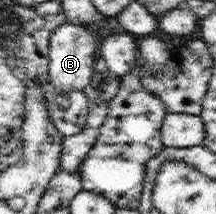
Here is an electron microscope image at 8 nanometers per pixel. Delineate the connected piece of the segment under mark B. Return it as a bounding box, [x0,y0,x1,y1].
[49,21,99,94]

